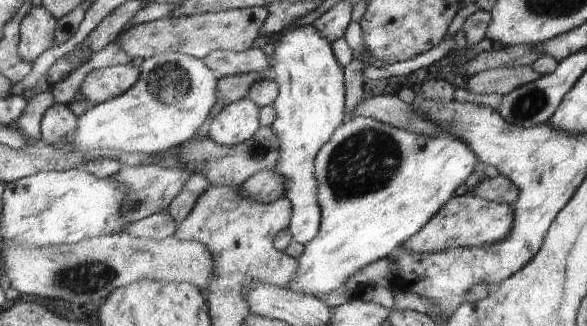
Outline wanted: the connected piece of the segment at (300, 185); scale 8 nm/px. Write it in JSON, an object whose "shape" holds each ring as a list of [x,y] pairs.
{"shape":[[[307,25],[287,32],[279,41],[274,56],[274,78],[280,84],[281,96],[274,104],[278,115],[271,128],[280,140],[277,166],[273,169],[286,178],[286,196],[294,203],[291,230],[293,240],[308,245],[319,236],[324,227],[324,212],[319,198],[318,162],[319,153],[331,142],[334,134],[342,128],[349,117],[344,112],[345,69],[339,64],[334,46],[314,25]]]}

